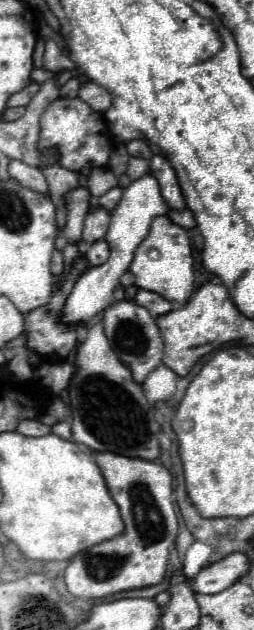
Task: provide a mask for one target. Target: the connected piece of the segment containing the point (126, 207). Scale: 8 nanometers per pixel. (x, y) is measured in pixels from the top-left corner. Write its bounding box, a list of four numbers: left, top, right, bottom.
[62,173,170,323]

